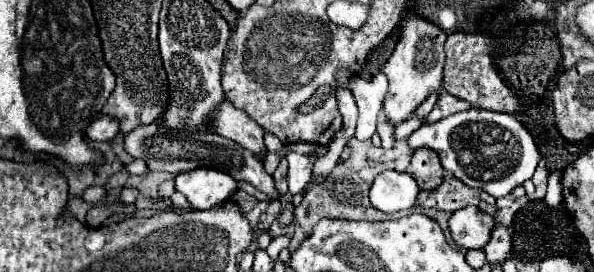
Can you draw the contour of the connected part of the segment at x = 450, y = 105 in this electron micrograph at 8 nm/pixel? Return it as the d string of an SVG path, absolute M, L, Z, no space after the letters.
M441 90L435 108L433 108L431 114L427 116L427 122L437 122L437 120L441 120L441 118L445 118L445 116L451 116L451 114L455 114L455 112L463 112L463 110L467 110L467 108L471 108L467 102L463 102L463 100L455 98L455 96L451 96L449 92Z

